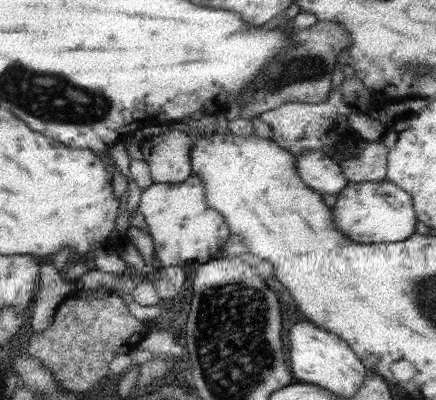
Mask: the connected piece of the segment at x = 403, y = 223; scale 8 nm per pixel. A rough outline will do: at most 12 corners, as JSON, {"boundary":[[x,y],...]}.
{"boundary":[[386,180],[336,193],[335,229],[352,242],[414,233],[411,196]]}

